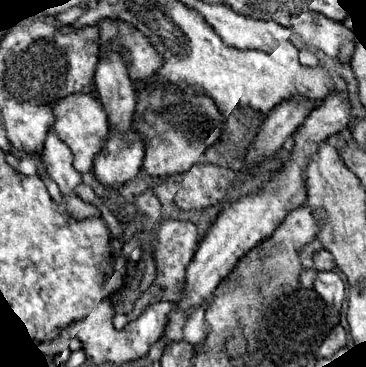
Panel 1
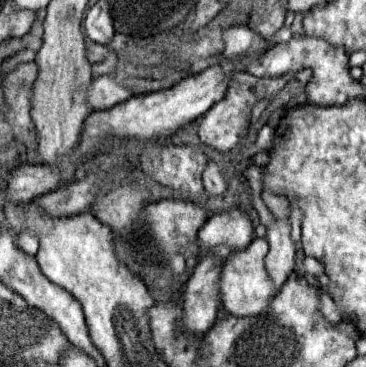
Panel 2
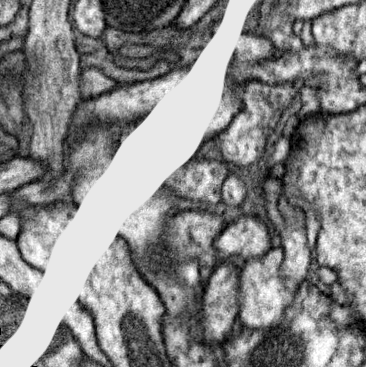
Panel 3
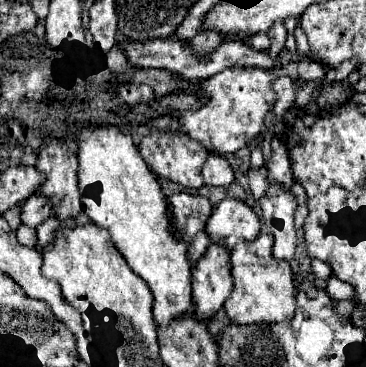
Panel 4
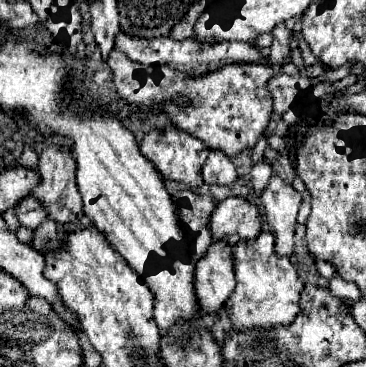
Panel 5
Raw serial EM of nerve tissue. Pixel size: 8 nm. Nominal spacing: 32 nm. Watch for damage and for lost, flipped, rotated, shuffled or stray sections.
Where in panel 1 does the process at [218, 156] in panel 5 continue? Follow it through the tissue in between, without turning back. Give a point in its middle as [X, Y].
[146, 201]

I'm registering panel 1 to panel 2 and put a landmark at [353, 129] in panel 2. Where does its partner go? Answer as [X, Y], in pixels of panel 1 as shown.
[41, 309]

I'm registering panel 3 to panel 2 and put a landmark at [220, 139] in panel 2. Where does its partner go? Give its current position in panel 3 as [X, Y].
[241, 154]

